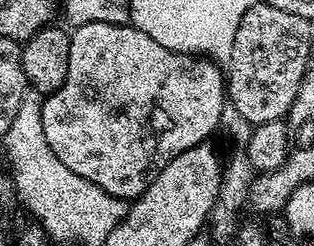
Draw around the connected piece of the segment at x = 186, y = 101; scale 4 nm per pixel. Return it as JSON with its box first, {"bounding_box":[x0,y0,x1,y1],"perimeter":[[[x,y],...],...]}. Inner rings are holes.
{"bounding_box":[42,22,228,200],"perimeter":[[[90,22],[72,30],[70,51],[68,52],[68,76],[56,93],[45,95],[42,103],[44,136],[48,136],[48,144],[52,148],[52,152],[56,152],[60,164],[72,168],[72,172],[76,172],[76,176],[84,176],[84,180],[104,188],[104,192],[108,192],[112,196],[133,200],[139,198],[147,190],[150,182],[167,162],[172,161],[177,154],[182,154],[188,148],[203,145],[209,139],[206,137],[222,122],[222,111],[227,102],[228,95],[224,85],[223,71],[209,58],[193,54],[177,54],[174,50],[156,44],[156,40],[152,40],[152,36],[140,32],[129,24]]]}

